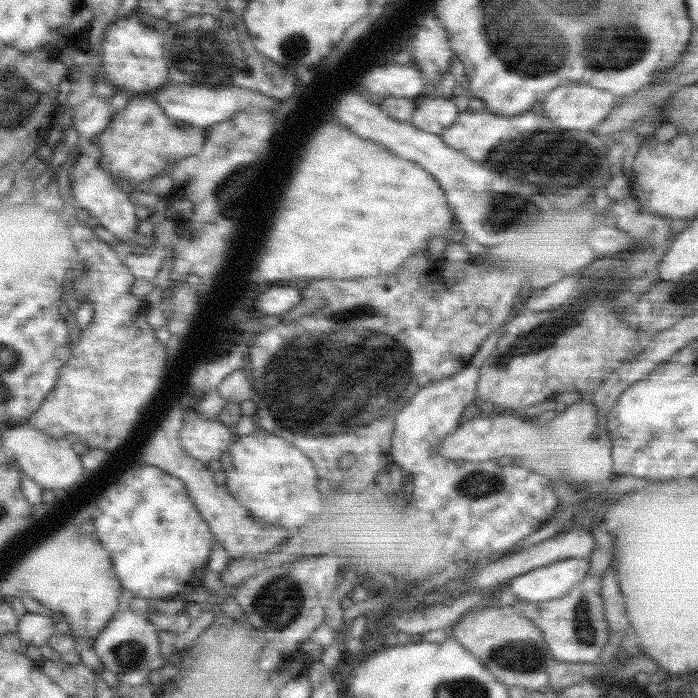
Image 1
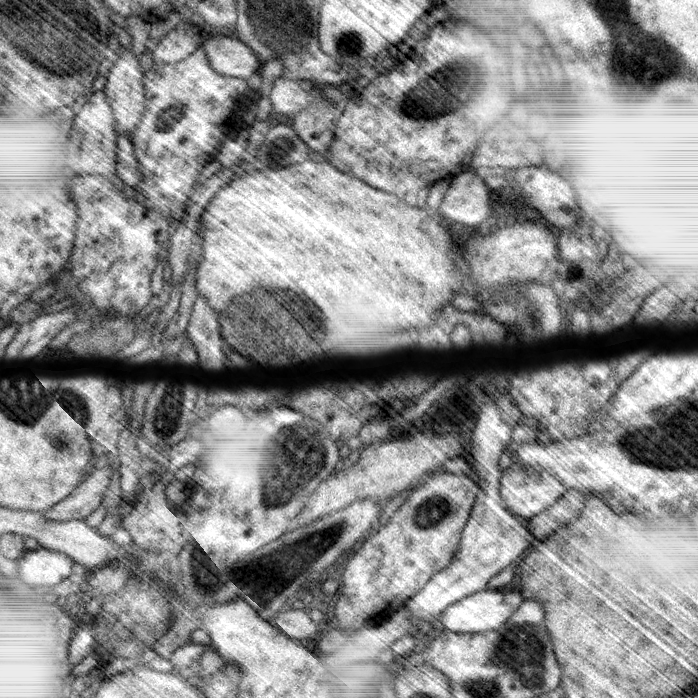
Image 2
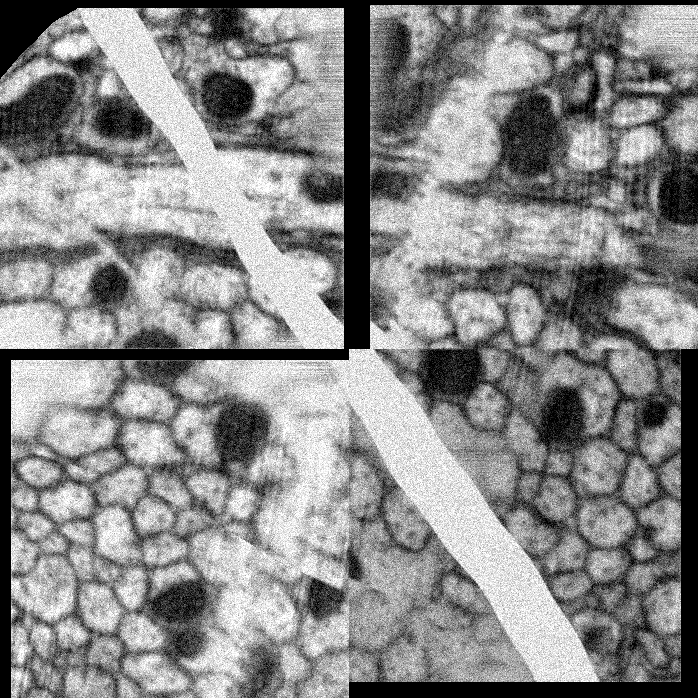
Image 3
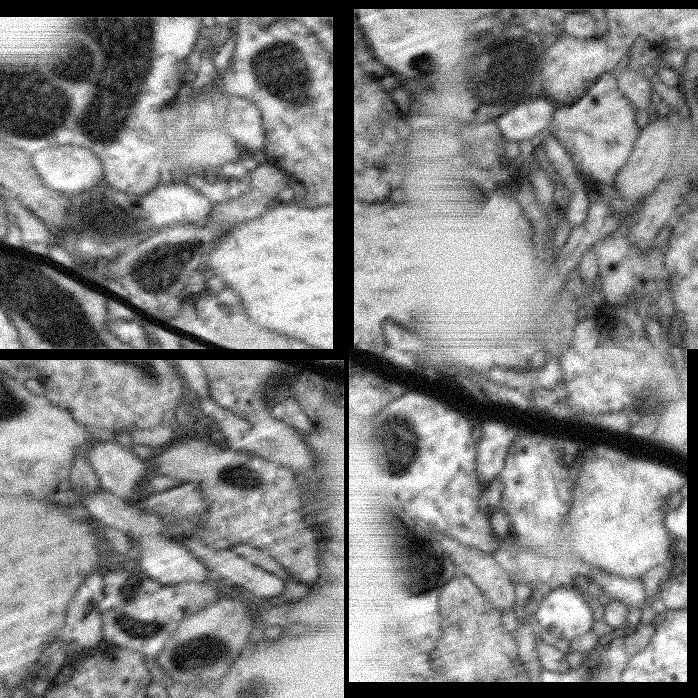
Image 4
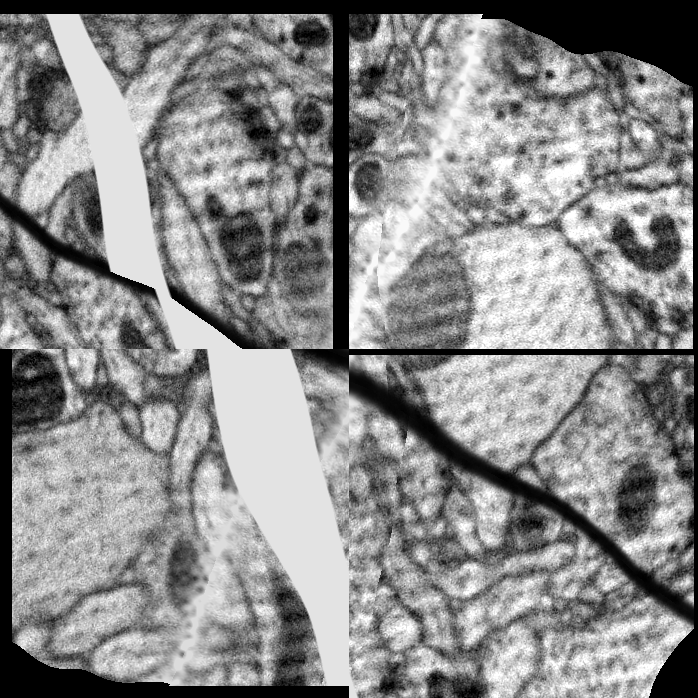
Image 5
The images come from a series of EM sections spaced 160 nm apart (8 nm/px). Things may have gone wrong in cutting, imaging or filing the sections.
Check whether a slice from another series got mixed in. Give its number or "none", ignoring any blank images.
3

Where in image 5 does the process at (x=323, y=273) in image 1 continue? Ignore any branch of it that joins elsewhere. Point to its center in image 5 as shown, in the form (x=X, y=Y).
(x=490, y=323)

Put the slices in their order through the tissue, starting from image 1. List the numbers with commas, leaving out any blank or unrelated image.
1, 4, 2, 5

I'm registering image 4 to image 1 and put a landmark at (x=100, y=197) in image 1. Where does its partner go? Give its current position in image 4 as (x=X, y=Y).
(x=634, y=183)

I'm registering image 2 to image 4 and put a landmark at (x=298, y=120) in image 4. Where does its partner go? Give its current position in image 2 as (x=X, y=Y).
(x=442, y=115)

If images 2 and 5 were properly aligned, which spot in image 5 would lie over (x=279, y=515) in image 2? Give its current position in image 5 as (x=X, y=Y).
(x=197, y=228)

